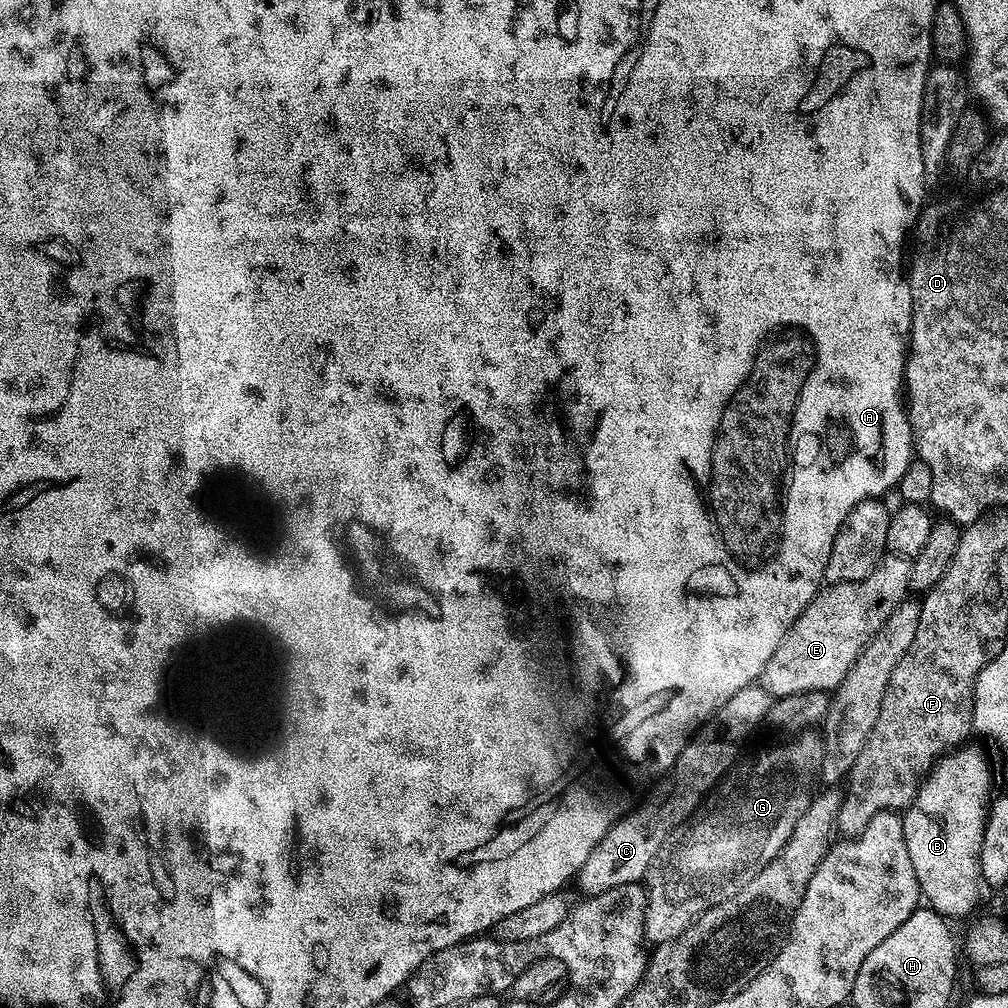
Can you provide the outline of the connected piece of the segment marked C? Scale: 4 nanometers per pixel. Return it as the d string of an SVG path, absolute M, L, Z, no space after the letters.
M759 683L746 686L742 690L738 690L738 694L734 694L734 698L730 698L730 702L723 704L693 734L691 740L688 741L688 744L682 750L682 754L678 754L672 771L667 773L651 789L653 792L636 809L633 807L631 810L625 811L620 819L610 826L610 830L606 830L606 834L602 840L590 850L590 856L586 858L578 873L580 888L584 891L583 895L585 897L597 896L606 890L614 890L614 886L635 884L647 877L650 862L654 858L654 854L658 854L658 850L662 846L664 839L675 830L677 824L681 824L682 821L688 819L695 812L698 805L700 805L701 800L728 775L730 769L738 760L738 757L736 757L736 748L742 747L744 739L755 730L759 723L762 724L765 721L772 701L773 697L769 696L767 690L760 687Z

